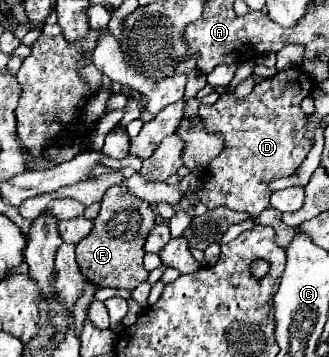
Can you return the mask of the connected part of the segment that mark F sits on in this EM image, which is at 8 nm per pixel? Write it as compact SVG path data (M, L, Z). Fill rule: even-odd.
M122 185L110 187L102 199L100 215L96 217L92 231L76 245L80 273L96 287L136 289L148 277L148 271L142 267L142 257L146 235L154 223L156 215L146 201L128 193L128 189Z

